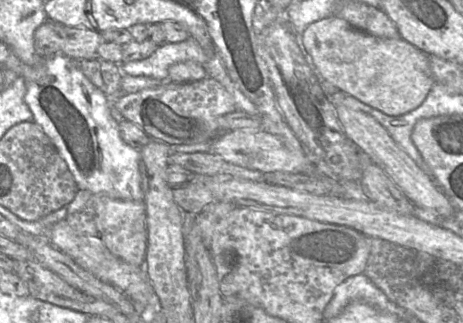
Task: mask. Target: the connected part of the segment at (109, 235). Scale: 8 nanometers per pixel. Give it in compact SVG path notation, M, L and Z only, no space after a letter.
M78 189L72 202L68 204L65 220L78 234L100 238L116 257L129 264L144 267L148 235L143 201L122 200Z

